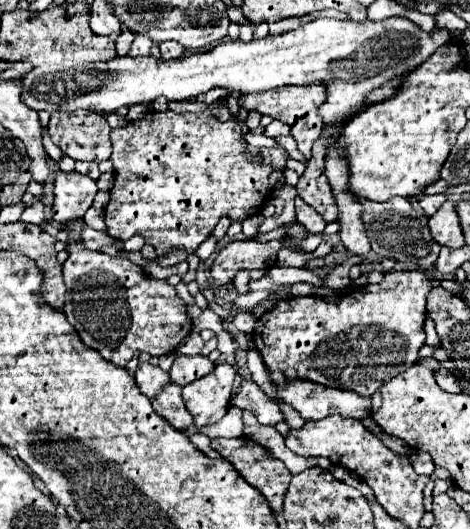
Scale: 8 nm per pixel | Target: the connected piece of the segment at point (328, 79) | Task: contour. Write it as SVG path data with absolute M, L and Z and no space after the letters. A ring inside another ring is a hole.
M388 17L384 21L338 21L338 19L314 19L296 31L278 35L278 37L264 37L260 41L228 41L212 51L206 53L194 53L190 57L182 59L156 59L156 57L114 57L108 63L78 63L78 61L64 61L62 69L58 73L52 73L52 81L38 79L38 67L34 67L30 73L22 77L22 99L24 105L34 111L76 111L76 109L88 109L96 113L114 113L122 105L150 105L156 97L164 95L166 99L186 101L200 93L210 91L212 87L226 87L230 91L240 93L252 93L252 91L264 91L280 85L310 85L314 81L322 81L326 85L326 101L320 107L320 115L324 117L326 127L332 125L332 121L342 119L350 109L360 105L364 101L364 95L368 91L384 85L386 81L404 75L406 71L416 69L422 65L440 45L444 45L450 39L450 33L446 29L436 29L434 33L422 31L418 25L404 17Z

